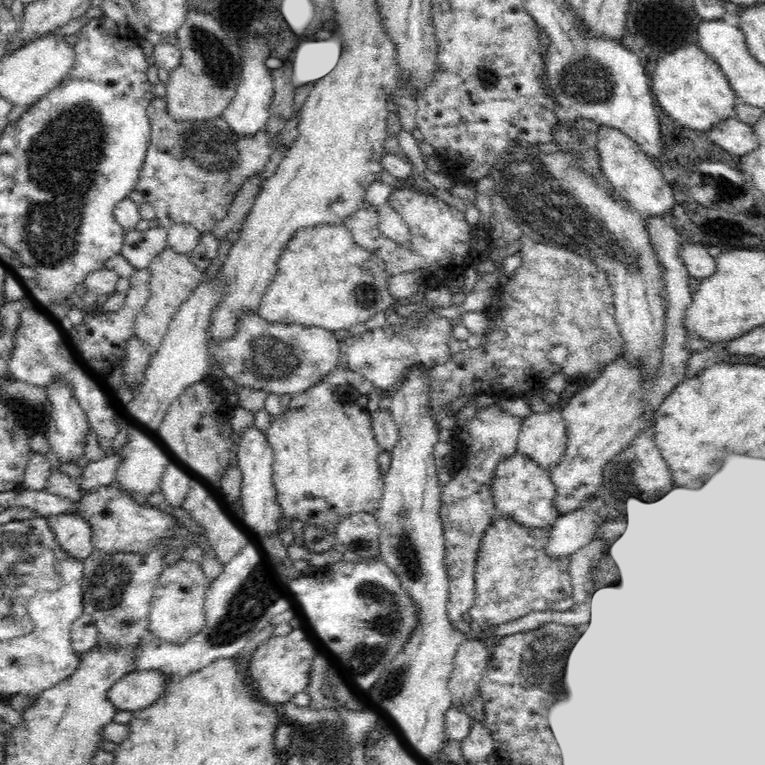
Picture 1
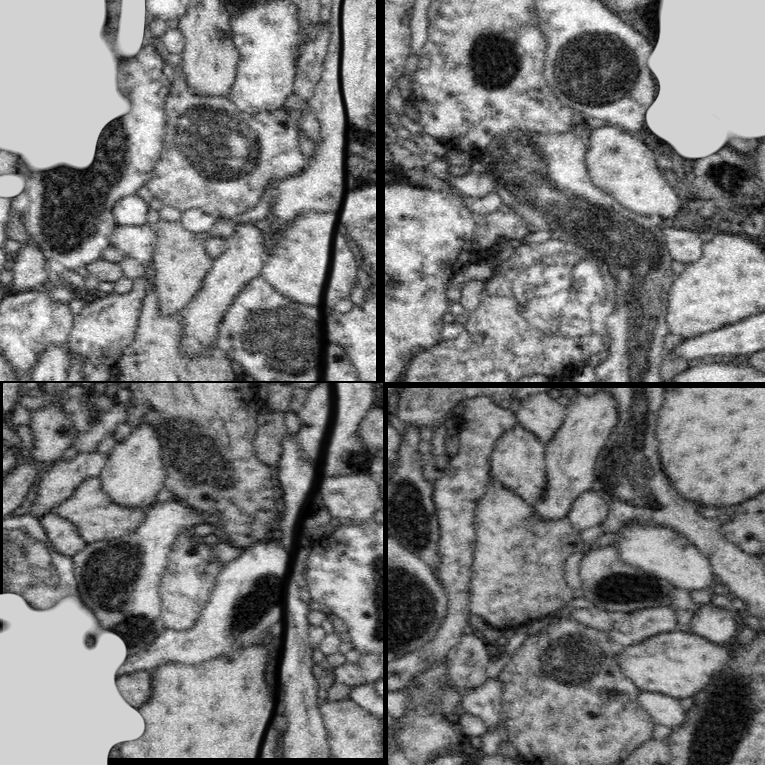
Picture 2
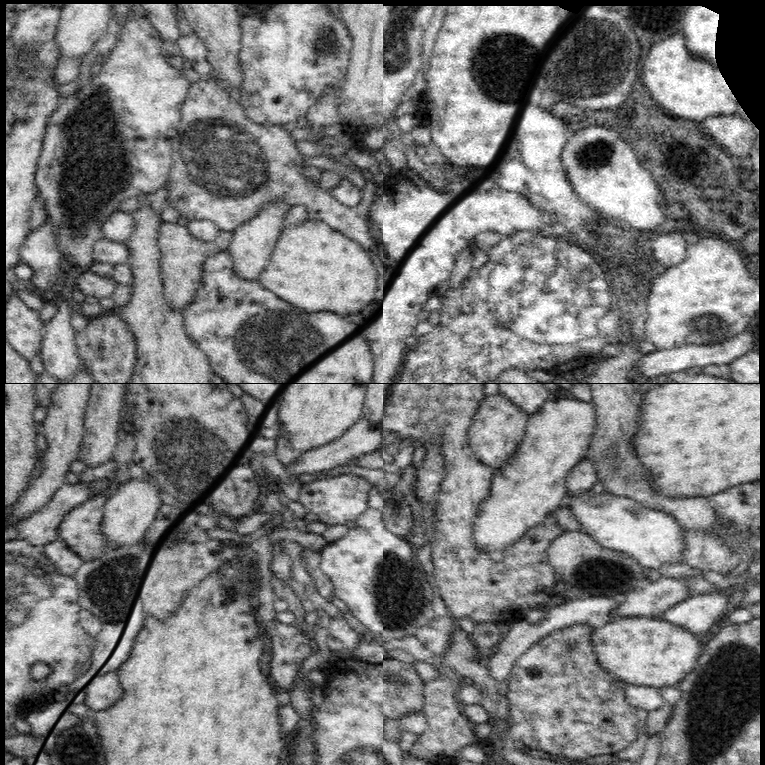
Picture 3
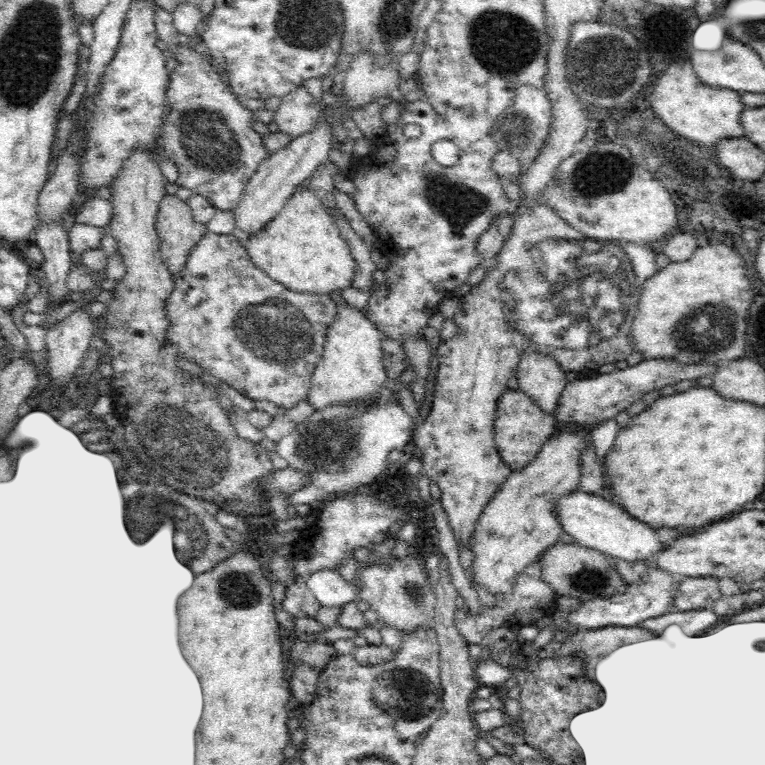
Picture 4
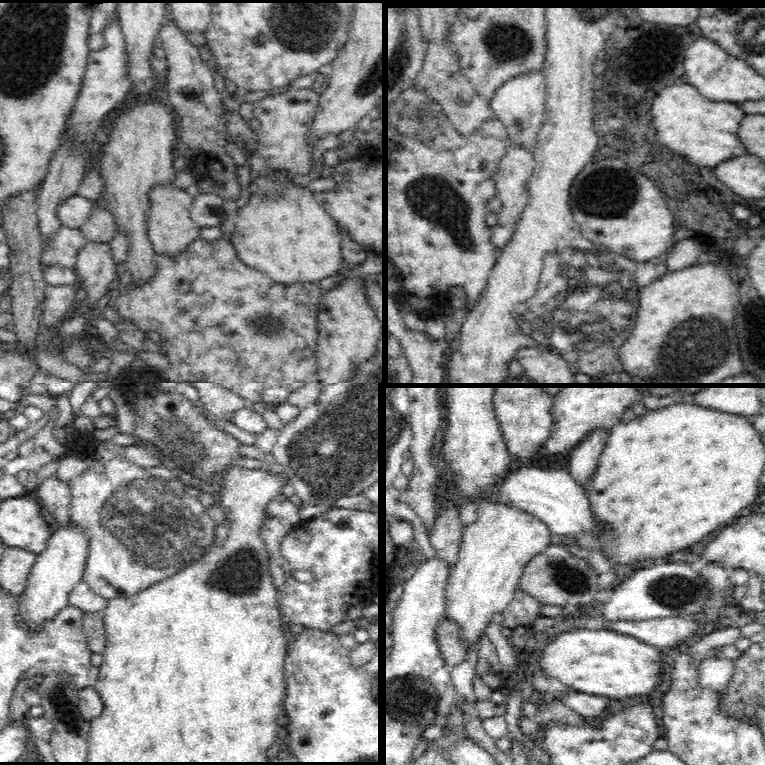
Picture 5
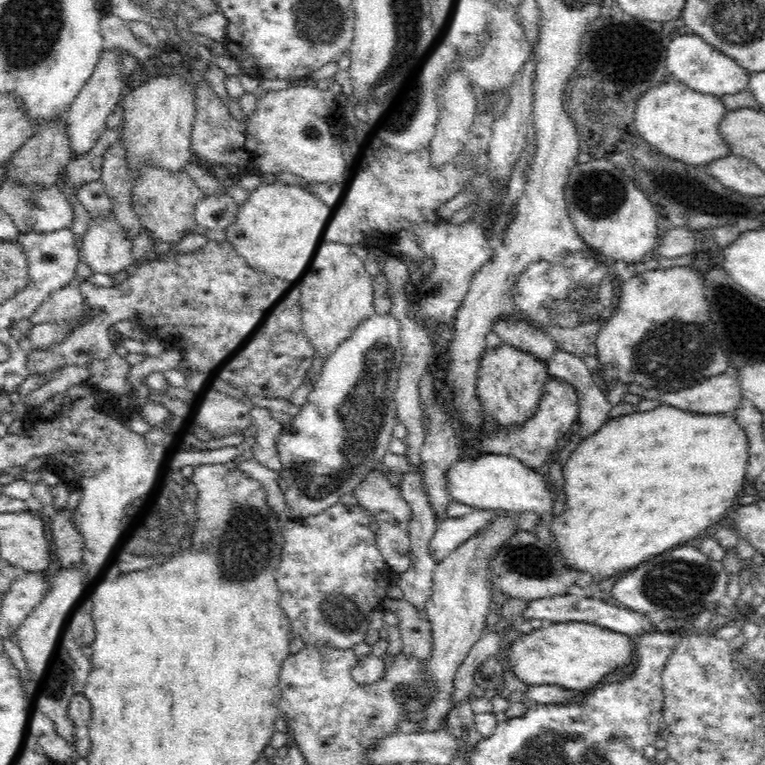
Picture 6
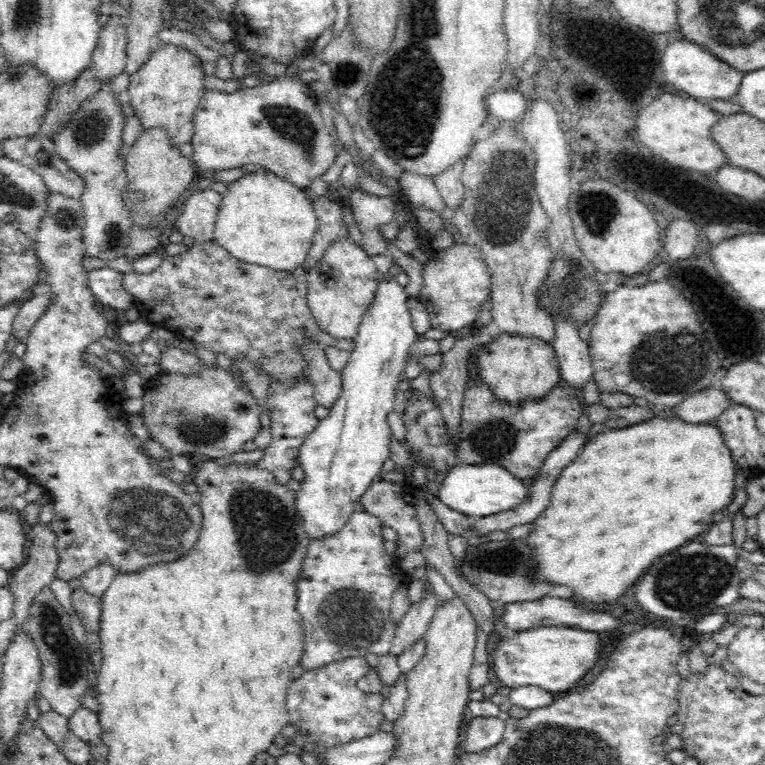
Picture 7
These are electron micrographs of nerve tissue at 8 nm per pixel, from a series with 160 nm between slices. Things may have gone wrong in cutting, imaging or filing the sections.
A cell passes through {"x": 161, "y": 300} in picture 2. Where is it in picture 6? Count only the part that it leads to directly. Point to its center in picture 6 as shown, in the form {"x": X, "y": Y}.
{"x": 165, "y": 202}

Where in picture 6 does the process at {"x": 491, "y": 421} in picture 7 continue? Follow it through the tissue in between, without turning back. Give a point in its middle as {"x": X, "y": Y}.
{"x": 531, "y": 444}

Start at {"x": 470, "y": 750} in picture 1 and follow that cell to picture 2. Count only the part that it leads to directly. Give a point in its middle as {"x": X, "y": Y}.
{"x": 485, "y": 703}

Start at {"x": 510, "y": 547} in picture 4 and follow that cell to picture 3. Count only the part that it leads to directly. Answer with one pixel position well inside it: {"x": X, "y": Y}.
{"x": 533, "y": 484}

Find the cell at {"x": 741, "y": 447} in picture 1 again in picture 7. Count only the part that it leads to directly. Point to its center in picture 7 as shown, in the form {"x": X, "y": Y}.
{"x": 636, "y": 492}

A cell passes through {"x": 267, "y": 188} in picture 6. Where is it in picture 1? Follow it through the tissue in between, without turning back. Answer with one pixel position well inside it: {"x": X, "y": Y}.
{"x": 323, "y": 279}

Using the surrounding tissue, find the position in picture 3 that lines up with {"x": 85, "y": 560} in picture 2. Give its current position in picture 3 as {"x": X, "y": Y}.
{"x": 92, "y": 572}

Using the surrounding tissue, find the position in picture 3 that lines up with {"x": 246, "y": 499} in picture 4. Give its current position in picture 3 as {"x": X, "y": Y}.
{"x": 237, "y": 494}

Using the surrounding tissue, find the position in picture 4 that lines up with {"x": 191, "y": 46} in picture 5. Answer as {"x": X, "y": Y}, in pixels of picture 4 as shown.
{"x": 192, "y": 44}

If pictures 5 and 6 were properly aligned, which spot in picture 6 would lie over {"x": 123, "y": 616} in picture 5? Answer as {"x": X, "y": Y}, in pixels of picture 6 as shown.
{"x": 115, "y": 612}

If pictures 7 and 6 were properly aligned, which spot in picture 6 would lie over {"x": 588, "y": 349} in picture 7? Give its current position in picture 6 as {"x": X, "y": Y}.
{"x": 583, "y": 346}

